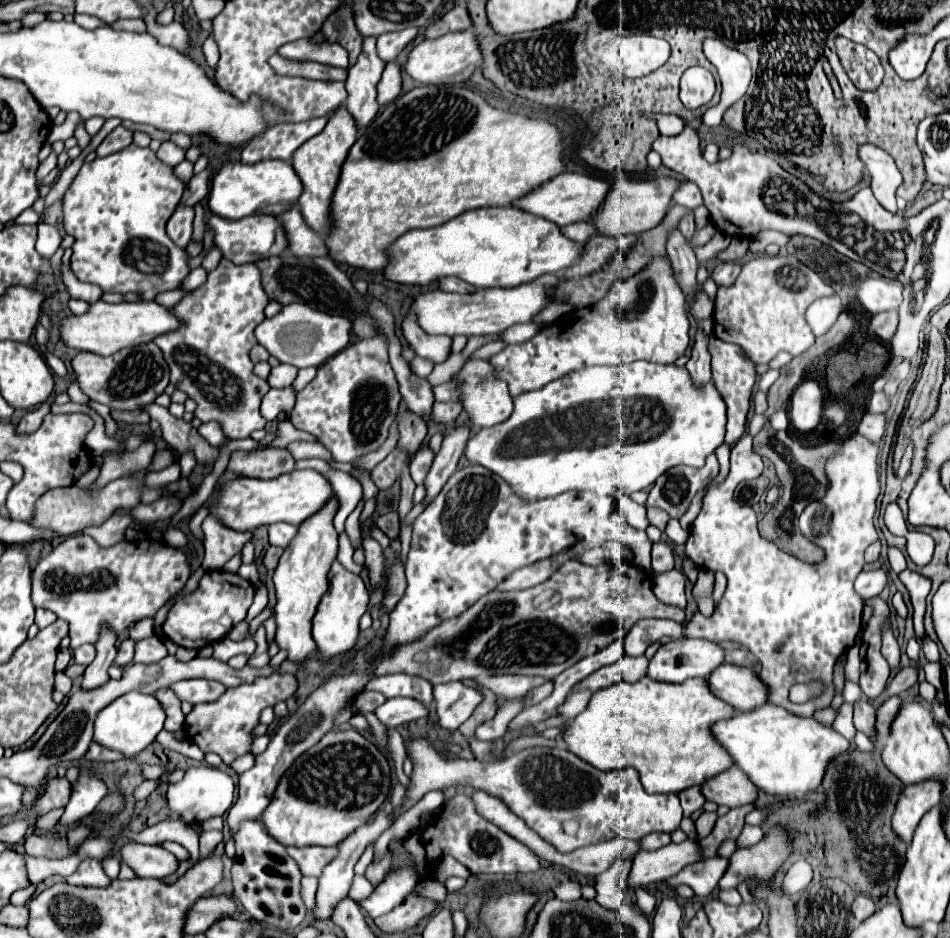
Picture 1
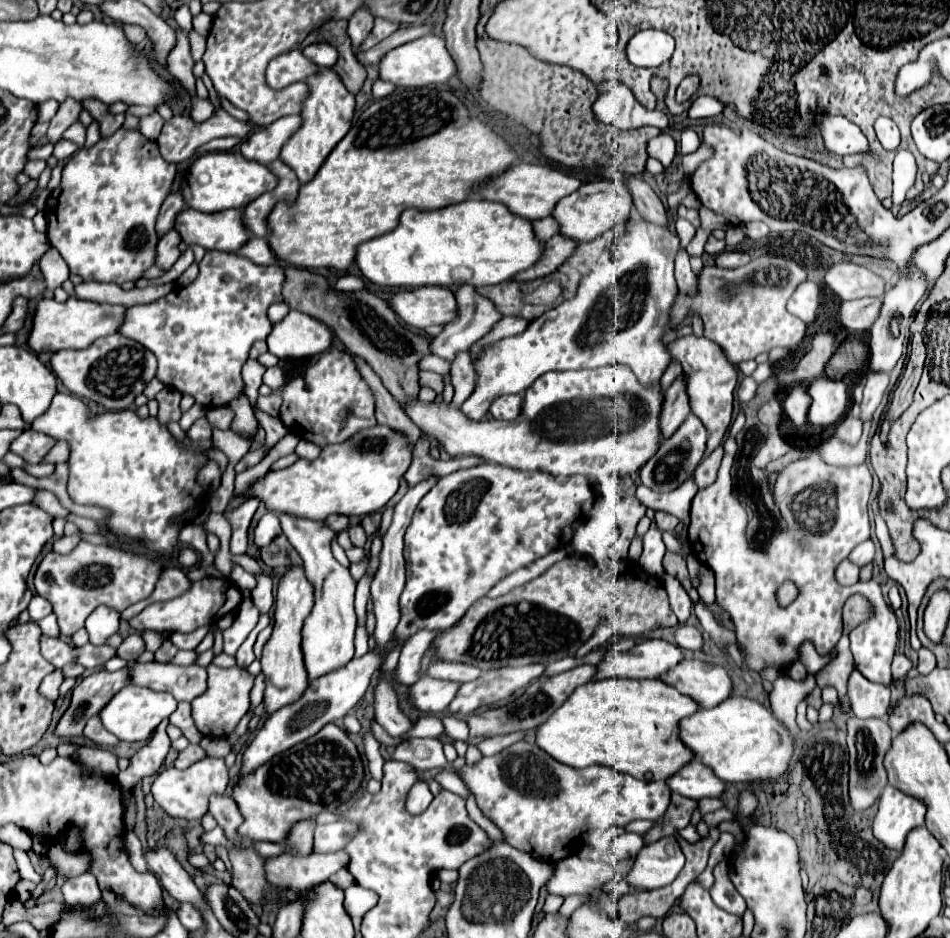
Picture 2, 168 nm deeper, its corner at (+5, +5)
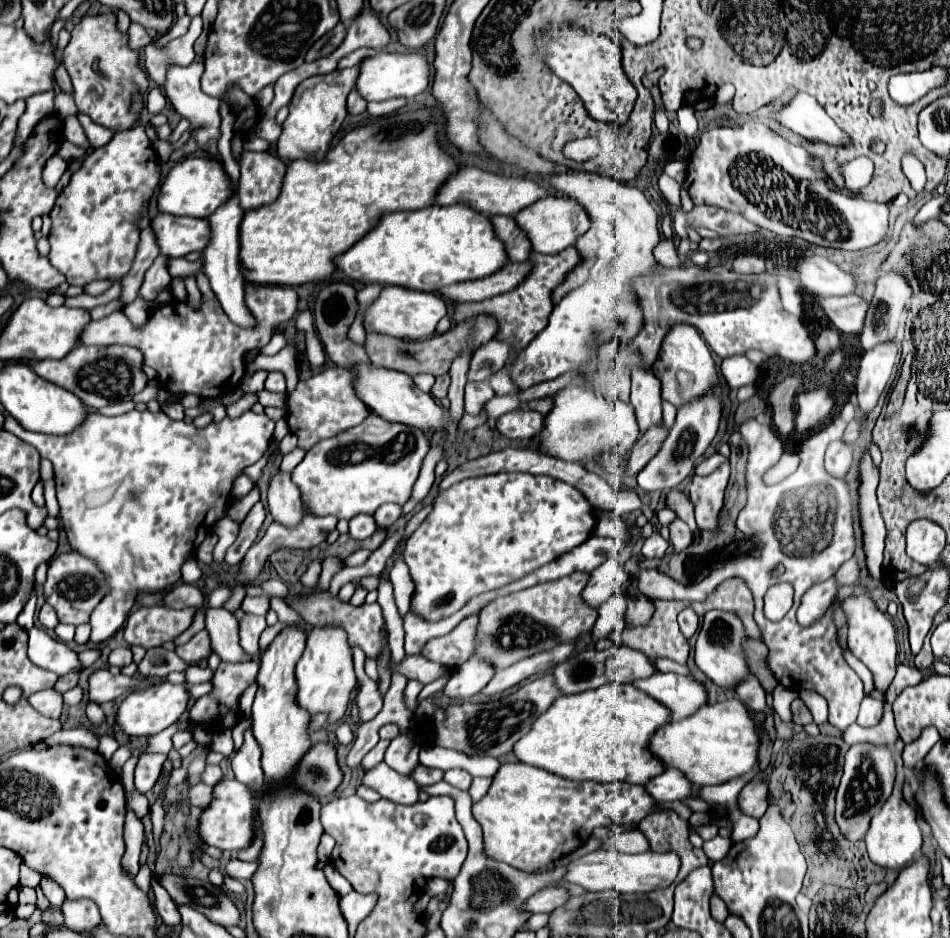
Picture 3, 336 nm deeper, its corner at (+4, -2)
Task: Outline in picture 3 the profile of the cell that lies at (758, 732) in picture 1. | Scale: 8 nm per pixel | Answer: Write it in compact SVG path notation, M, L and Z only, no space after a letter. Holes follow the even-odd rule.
M732 697L724 703L704 705L696 715L660 727L652 735L650 749L666 767L680 769L696 787L720 785L754 769L760 751L760 729L748 707Z

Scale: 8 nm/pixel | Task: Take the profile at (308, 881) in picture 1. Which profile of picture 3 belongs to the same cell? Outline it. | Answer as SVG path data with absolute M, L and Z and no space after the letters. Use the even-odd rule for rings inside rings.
M234 859L226 865L226 873L234 879L252 879L252 875L258 871L258 861L256 863L250 863L250 861L240 861L240 859Z

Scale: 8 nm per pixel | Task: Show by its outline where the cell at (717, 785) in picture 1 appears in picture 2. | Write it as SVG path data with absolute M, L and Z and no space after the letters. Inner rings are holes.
M693 758L687 766L683 766L677 774L673 774L665 782L673 792L683 794L683 796L693 798L693 800L699 800L705 796L717 798L725 790L723 780L719 780L711 772L711 768L707 770L707 766L703 766L703 762L699 762L697 758Z

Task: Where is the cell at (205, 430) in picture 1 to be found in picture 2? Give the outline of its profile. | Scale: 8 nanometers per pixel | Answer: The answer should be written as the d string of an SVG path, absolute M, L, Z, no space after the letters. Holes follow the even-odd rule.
M209 408L207 410L207 420L211 426L217 426L221 430L227 430L233 422L233 410L231 408Z

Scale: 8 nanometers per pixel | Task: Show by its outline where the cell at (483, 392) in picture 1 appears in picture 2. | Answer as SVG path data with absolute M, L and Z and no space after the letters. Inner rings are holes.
M501 396L491 404L491 414L495 420L515 420L521 414L523 396Z

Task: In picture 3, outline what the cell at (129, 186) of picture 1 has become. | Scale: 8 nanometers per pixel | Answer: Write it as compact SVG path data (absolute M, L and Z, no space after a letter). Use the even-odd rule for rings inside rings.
M138 123L126 131L114 133L112 141L104 147L94 149L80 165L76 173L72 173L70 183L58 195L56 205L52 209L52 229L50 229L50 263L60 269L70 285L86 285L90 281L120 281L130 269L140 243L140 217L148 211L148 201L158 189L162 179L160 161L150 139L144 133L144 127Z

